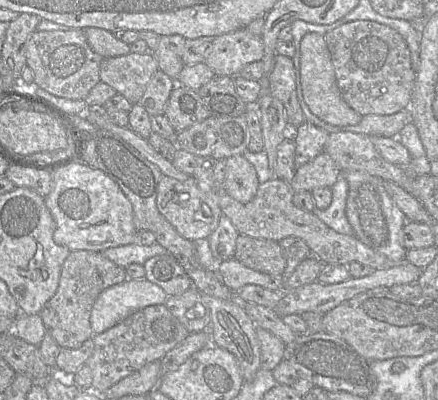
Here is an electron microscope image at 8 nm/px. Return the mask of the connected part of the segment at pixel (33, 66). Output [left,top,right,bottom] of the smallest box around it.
[25,29,103,100]

